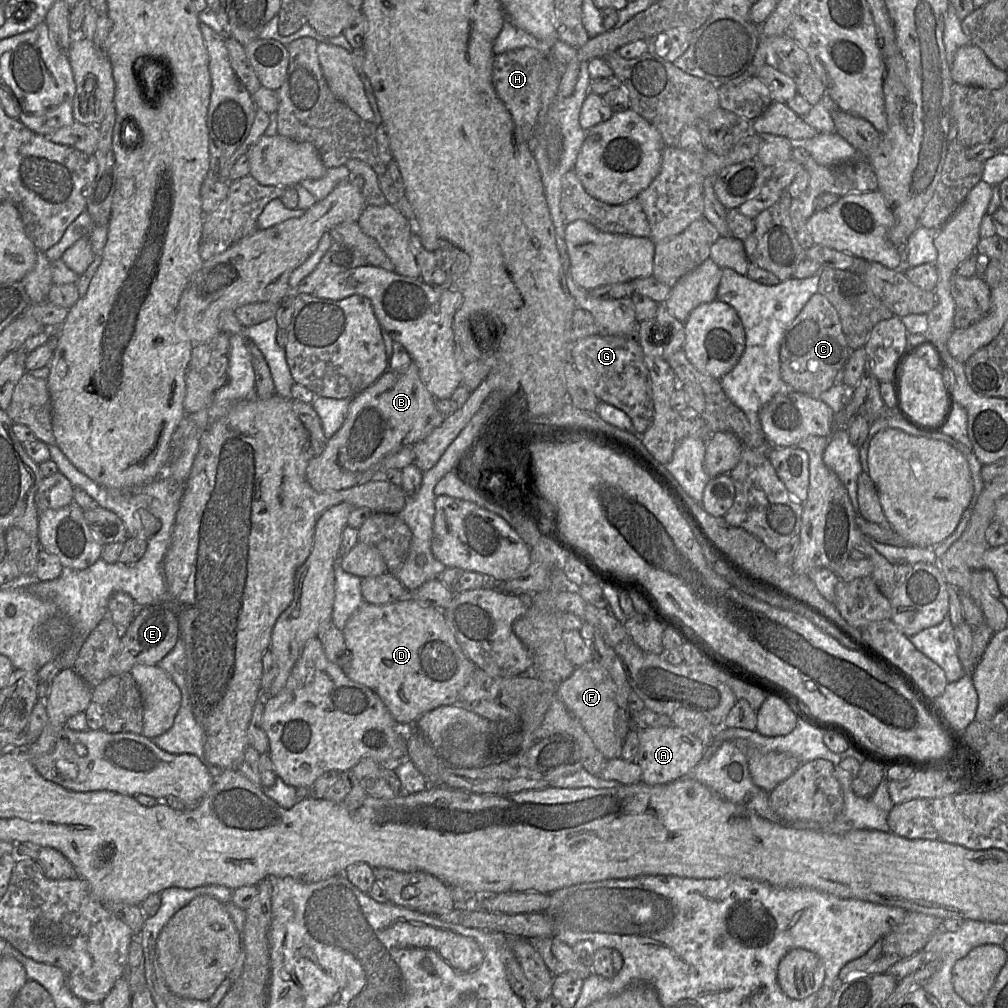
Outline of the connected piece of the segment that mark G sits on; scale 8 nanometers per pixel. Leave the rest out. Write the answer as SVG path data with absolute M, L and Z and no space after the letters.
M599 334L586 336L570 346L569 358L601 402L624 411L638 435L647 431L653 420L654 404L649 371L636 337Z

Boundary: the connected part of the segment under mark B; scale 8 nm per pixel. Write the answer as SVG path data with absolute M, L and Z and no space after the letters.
M412 362L403 372L388 369L372 385L351 399L346 419L341 428L331 436L323 452L310 459L306 479L318 491L339 491L371 480L375 469L384 458L405 446L424 440L439 427L444 416L436 406L436 399L420 378L417 365Z

